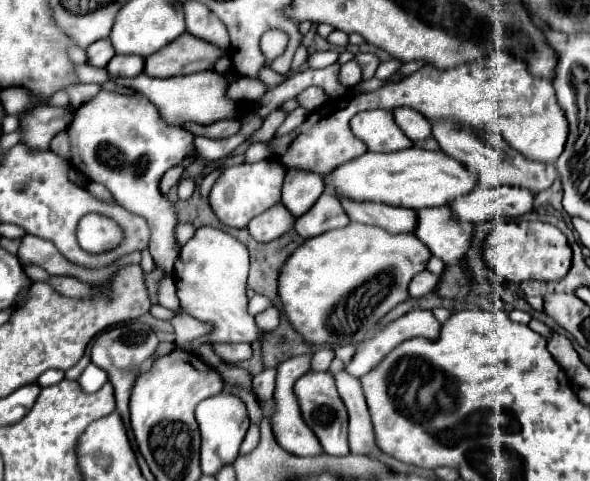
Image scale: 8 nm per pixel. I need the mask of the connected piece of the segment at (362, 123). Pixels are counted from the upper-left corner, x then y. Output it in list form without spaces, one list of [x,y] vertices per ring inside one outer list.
[[[361,111],[351,119],[351,131],[367,145],[367,151],[401,151],[411,147],[411,139],[395,125],[391,111]]]

